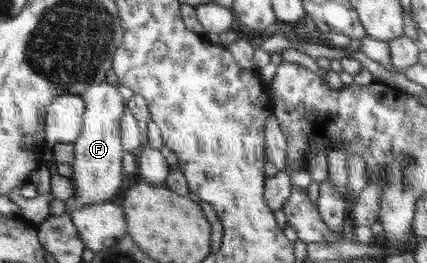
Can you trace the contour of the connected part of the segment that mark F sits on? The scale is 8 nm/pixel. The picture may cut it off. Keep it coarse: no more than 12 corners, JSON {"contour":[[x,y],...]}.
{"contour":[[118,82],[91,83],[73,143],[81,206],[119,199]]}

